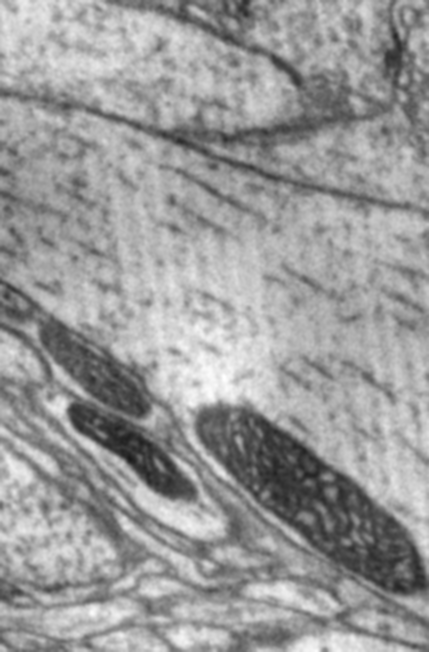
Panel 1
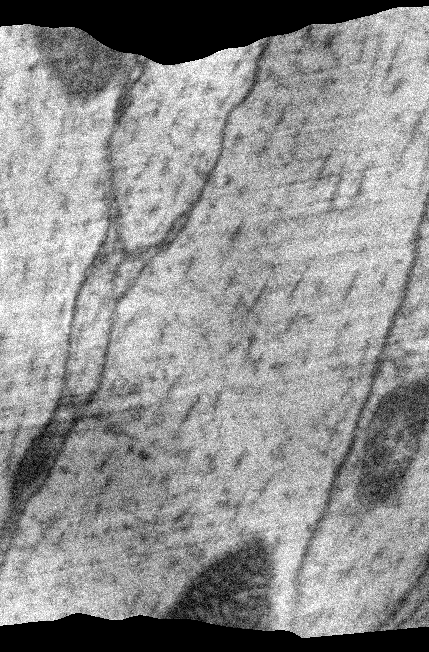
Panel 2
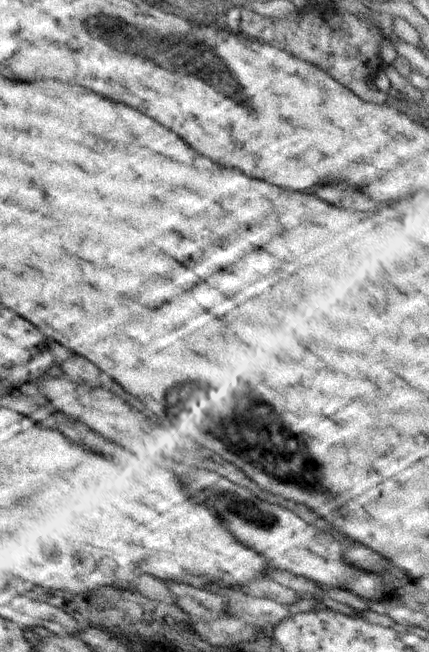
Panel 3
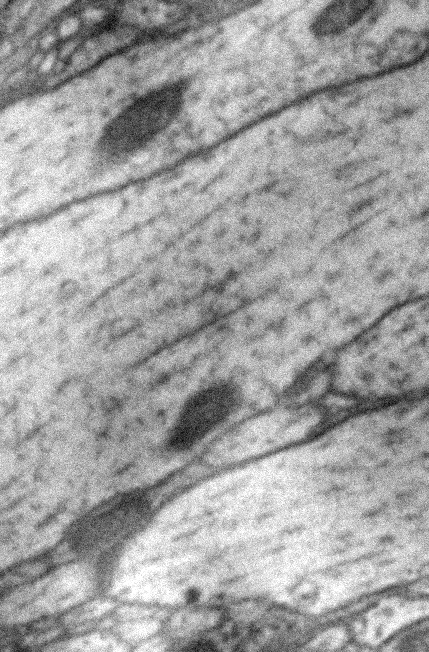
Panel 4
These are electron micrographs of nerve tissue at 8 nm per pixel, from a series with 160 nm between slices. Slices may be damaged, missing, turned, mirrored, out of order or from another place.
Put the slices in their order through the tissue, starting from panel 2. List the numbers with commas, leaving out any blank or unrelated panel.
2, 4, 3, 1

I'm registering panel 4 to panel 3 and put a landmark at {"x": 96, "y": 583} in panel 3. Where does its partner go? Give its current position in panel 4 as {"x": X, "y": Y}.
{"x": 338, "y": 589}

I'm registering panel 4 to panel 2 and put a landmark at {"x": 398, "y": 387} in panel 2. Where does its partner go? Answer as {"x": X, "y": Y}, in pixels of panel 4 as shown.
{"x": 136, "y": 149}

